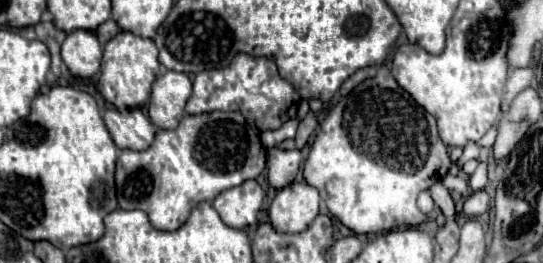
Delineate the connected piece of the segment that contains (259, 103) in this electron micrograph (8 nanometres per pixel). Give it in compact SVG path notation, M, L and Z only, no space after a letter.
M238 54L230 66L220 70L204 70L196 74L194 78L194 92L190 100L186 102L188 114L204 114L214 110L238 110L246 120L252 120L252 124L258 130L276 130L280 128L288 118L296 118L300 96L294 90L292 84L280 78L274 60L268 58L254 58L248 54Z

